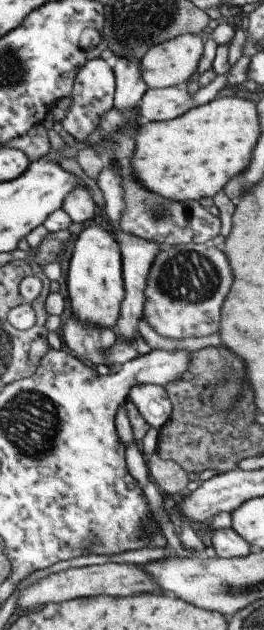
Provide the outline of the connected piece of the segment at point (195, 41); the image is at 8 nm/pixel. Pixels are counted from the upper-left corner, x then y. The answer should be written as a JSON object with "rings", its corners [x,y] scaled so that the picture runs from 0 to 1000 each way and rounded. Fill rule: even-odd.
{"rings":[[[723,52],[580,73],[527,105],[572,141],[686,137],[750,114],[777,83],[777,57]]]}

